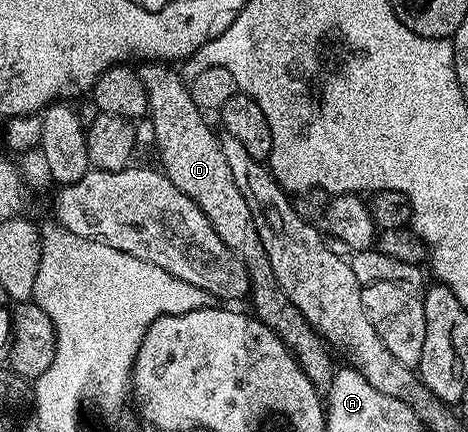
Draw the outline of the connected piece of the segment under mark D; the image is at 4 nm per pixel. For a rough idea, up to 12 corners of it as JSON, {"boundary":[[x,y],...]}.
{"boundary":[[173,66],[137,68],[161,170],[250,275],[308,381],[336,363],[280,289],[219,136]]}

